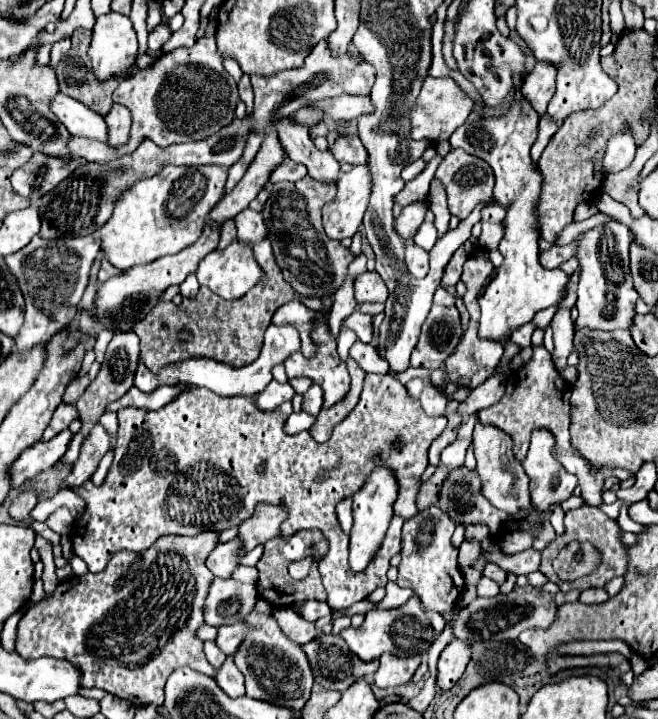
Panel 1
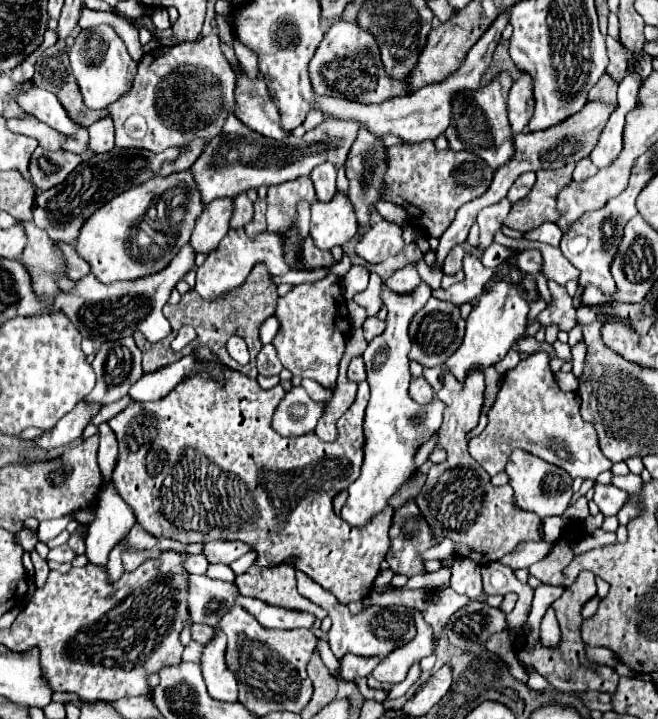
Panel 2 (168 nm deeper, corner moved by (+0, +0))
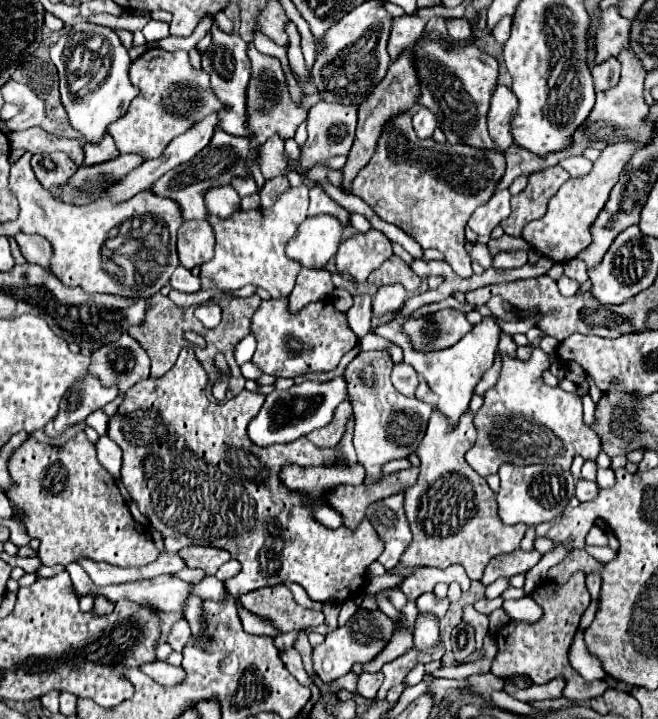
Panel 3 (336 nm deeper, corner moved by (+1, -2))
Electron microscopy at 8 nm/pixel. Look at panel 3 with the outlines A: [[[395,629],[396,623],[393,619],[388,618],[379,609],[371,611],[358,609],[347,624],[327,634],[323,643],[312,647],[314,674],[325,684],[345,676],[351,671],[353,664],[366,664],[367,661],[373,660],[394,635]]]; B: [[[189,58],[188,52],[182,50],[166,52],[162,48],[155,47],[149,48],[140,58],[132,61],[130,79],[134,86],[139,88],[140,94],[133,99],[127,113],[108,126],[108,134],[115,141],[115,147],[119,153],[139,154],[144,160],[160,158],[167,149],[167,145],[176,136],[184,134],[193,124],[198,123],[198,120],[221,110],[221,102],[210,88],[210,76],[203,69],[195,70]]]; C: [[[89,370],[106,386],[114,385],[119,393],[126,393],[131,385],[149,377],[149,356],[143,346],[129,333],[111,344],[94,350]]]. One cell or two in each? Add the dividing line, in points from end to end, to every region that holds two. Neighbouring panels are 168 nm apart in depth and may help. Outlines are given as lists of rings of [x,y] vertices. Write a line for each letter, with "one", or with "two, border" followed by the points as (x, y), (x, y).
A: one
B: one
C: one

